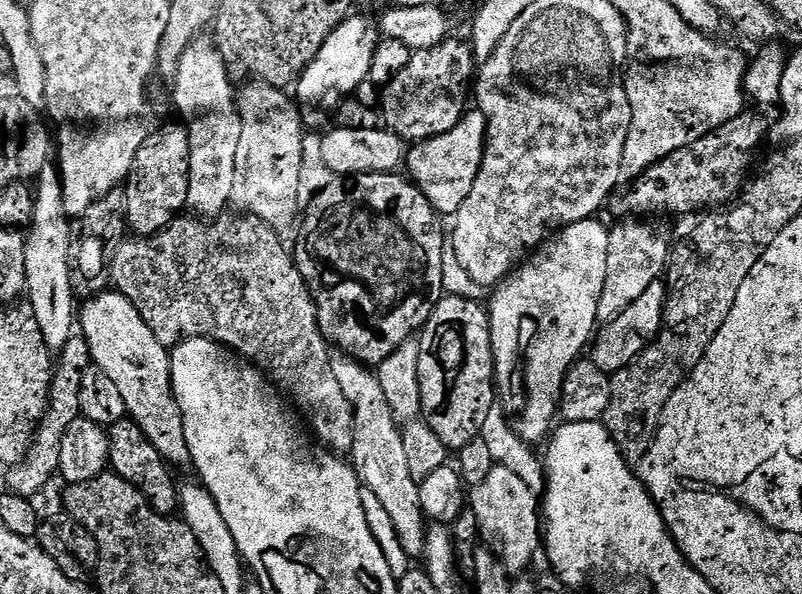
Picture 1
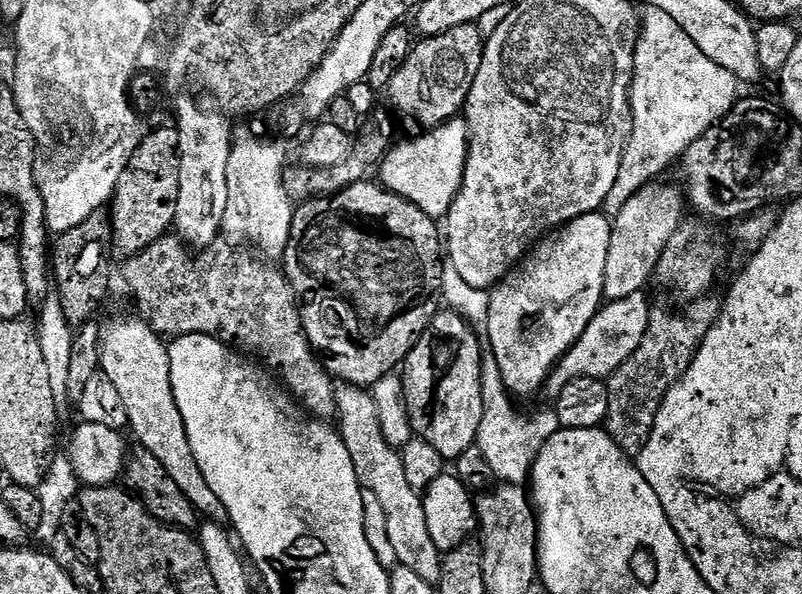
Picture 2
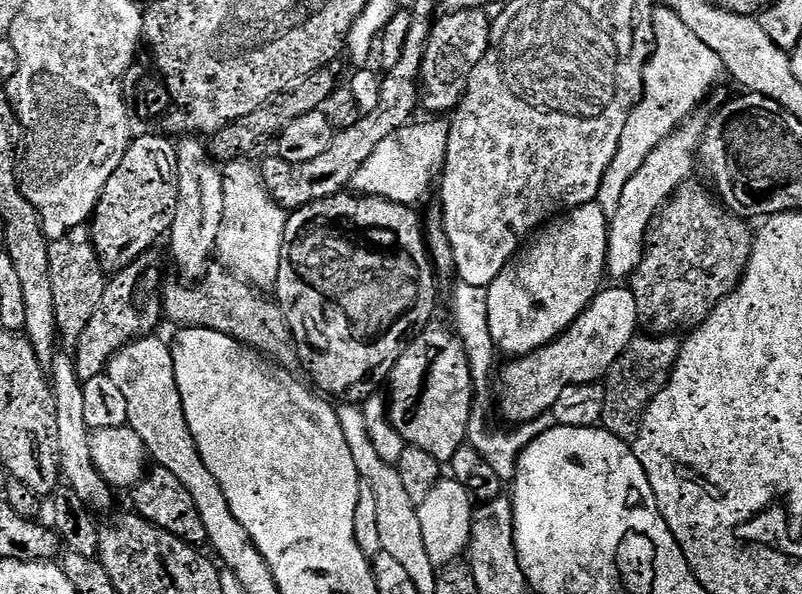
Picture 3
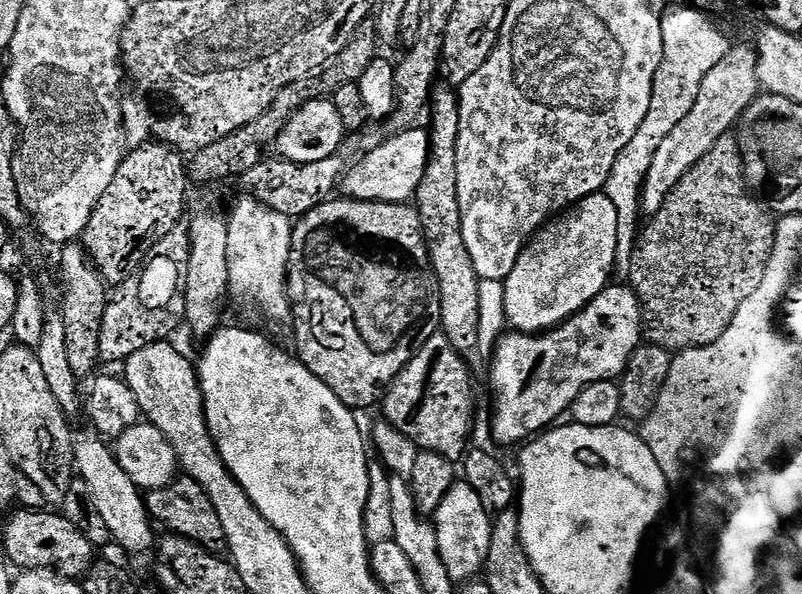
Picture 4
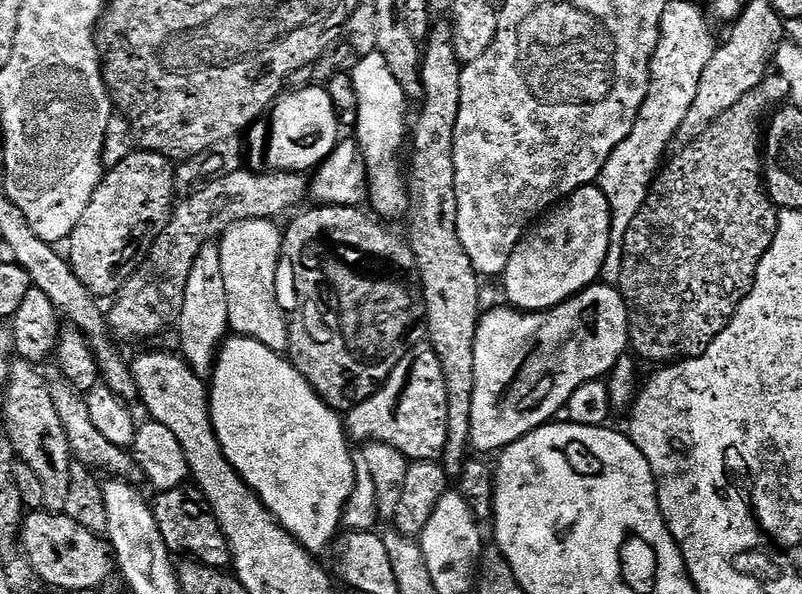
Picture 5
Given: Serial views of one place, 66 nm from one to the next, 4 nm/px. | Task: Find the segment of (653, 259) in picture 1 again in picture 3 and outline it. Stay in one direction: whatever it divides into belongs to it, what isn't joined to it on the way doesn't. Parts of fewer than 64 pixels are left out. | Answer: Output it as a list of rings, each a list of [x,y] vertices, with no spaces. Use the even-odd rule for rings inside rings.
[[[693,122],[685,123],[666,137],[646,158],[646,162],[630,178],[626,190],[620,196],[620,202],[614,212],[614,219],[608,233],[607,273],[612,277],[629,279],[644,260],[646,241],[654,221],[661,215],[668,202],[693,179],[692,167],[698,164],[698,153],[702,148],[702,128]]]

